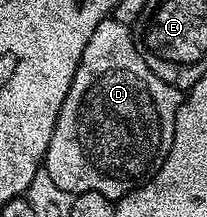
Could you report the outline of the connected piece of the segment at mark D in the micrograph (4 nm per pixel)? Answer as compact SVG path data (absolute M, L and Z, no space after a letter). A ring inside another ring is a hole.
M109 16L98 24L98 28L94 28L94 36L90 36L90 44L86 44L86 52L82 52L78 72L74 72L70 92L66 92L66 100L62 104L62 108L58 112L58 120L54 124L54 136L50 136L50 144L44 157L43 169L47 170L50 180L54 180L54 184L58 184L58 188L62 188L68 194L75 196L82 192L102 192L102 196L119 200L135 190L141 182L147 182L156 173L156 169L166 160L174 140L174 124L181 101L182 91L178 87L166 84L166 80L154 76L154 72L150 72L146 60L142 60L142 56L138 52L133 31L129 27L118 24L115 18Z

